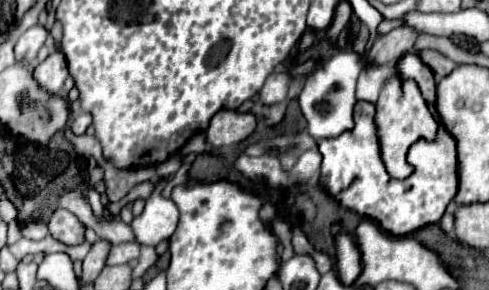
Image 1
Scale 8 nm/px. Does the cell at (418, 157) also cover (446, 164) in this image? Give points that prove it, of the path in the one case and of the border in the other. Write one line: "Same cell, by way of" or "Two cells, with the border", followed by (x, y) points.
Same cell, by way of (433, 155)

